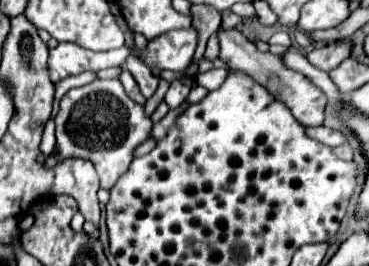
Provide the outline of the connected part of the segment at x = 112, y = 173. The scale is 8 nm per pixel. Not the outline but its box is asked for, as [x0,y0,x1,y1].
[45,79,151,189]

